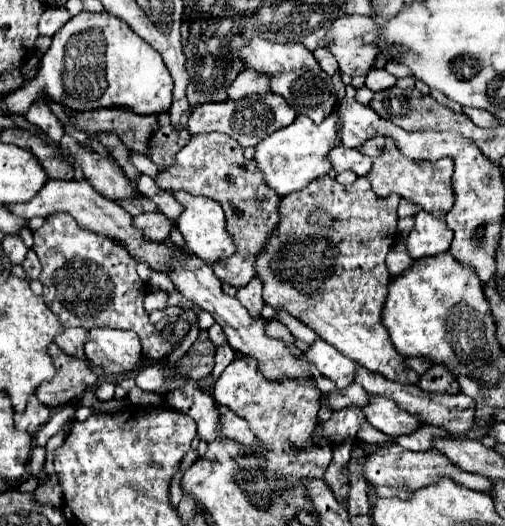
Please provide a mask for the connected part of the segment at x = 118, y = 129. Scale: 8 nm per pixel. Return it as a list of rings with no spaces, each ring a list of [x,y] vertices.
[[[101,108],[101,110],[91,110],[91,112],[77,112],[77,116],[71,122],[87,134],[113,132],[133,152],[139,152],[145,156],[147,156],[147,142],[151,134],[159,130],[157,114],[139,116],[123,108]]]

